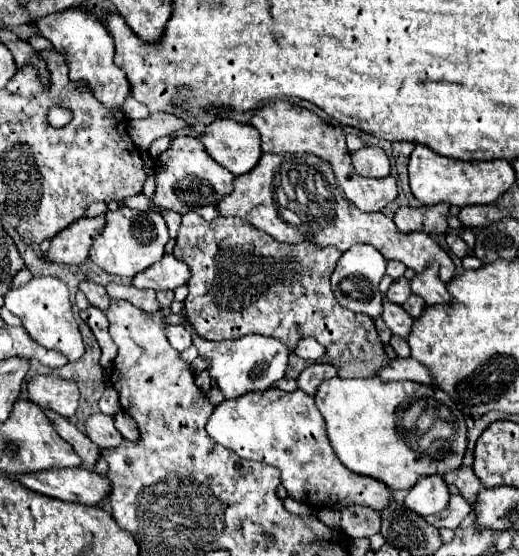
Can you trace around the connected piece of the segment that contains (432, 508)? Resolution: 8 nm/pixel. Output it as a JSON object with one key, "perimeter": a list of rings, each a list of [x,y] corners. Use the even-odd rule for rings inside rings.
{"perimeter":[[[422,476],[406,494],[404,504],[420,516],[438,514],[448,506],[450,490],[444,476]]]}

